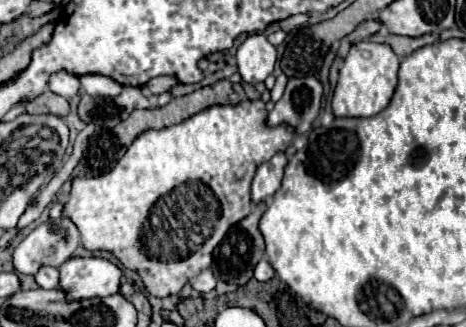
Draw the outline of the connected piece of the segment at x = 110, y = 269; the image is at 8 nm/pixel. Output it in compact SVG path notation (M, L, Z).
M69 258L59 266L59 290L69 302L101 298L119 292L121 268L107 258Z

